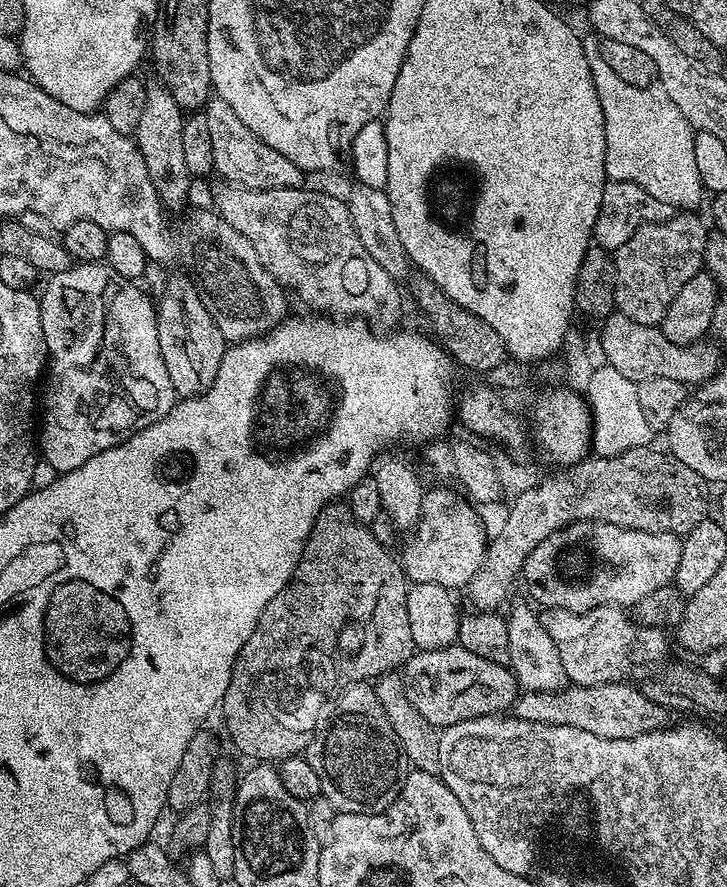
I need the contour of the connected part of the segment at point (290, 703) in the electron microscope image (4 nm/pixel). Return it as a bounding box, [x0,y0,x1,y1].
[222,510,414,762]

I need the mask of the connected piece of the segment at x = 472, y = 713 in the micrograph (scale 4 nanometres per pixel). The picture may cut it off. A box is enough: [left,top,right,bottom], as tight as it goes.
[426,643,518,730]

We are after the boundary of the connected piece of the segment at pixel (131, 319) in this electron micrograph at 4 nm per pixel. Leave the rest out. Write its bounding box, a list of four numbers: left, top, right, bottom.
[38,262,178,474]

